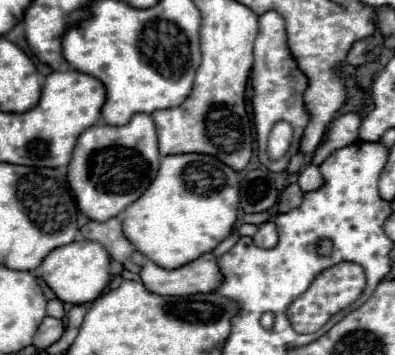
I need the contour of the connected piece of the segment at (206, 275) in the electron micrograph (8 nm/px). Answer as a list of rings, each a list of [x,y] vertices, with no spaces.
[[[205,253],[199,259],[171,271],[147,261],[141,267],[139,277],[147,291],[163,297],[209,293],[217,289],[223,281],[223,275],[217,267],[217,259],[213,253]]]

